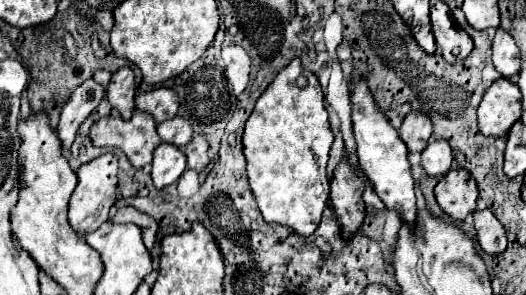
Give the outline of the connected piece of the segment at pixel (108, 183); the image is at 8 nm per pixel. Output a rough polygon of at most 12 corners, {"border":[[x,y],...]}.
{"border":[[114,153],[78,167],[70,225],[84,235],[98,229],[114,205]]}

